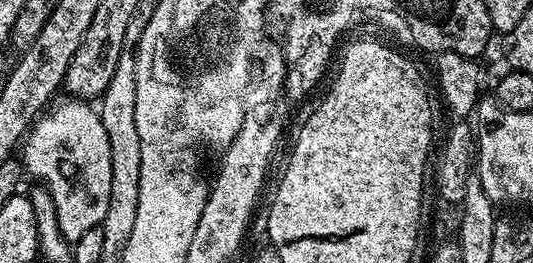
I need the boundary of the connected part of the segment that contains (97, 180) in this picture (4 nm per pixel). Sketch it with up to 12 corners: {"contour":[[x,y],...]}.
{"contour":[[88,101],[42,113],[24,173],[72,244],[111,200],[111,144]]}

